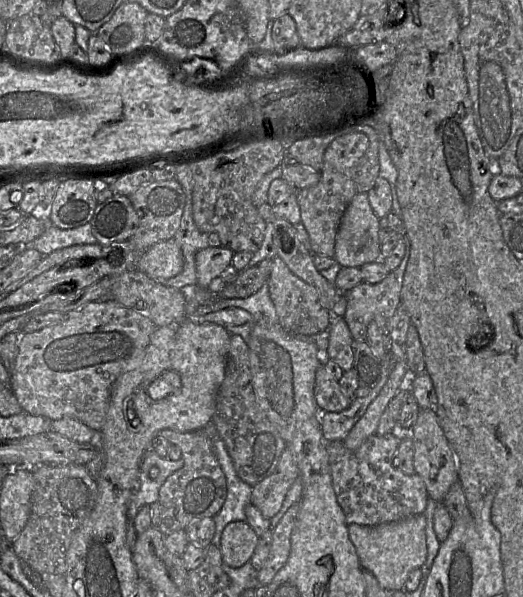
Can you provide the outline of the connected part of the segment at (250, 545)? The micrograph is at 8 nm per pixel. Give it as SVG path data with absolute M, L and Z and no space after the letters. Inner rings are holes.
M233 521L222 532L219 549L225 564L239 568L249 562L258 544L259 536L245 521Z

